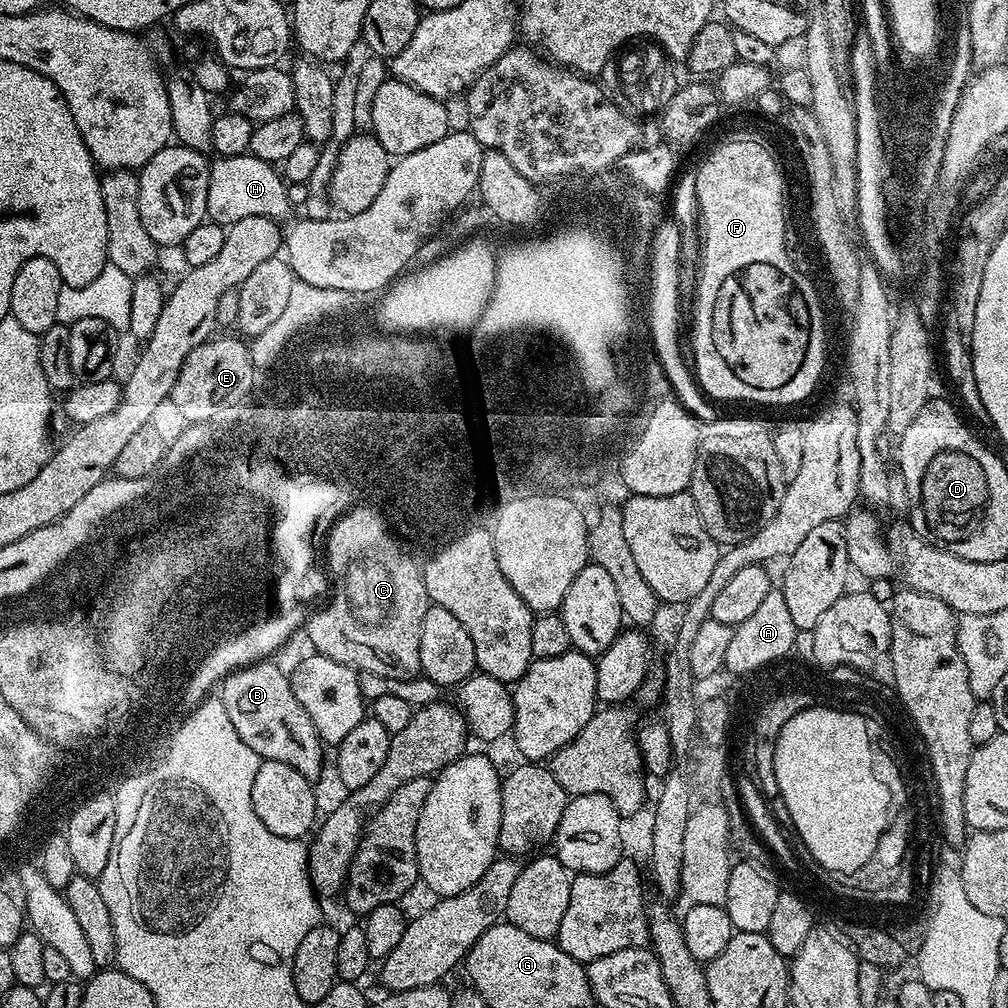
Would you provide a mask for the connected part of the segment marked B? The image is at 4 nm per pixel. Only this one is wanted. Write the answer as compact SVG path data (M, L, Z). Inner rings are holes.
M254 663L223 678L218 692L226 706L226 714L230 714L238 738L257 752L261 761L286 762L286 766L294 766L294 770L307 780L319 781L320 771L324 768L325 745L316 735L316 728L302 710L298 698L294 698L289 673L272 663Z

